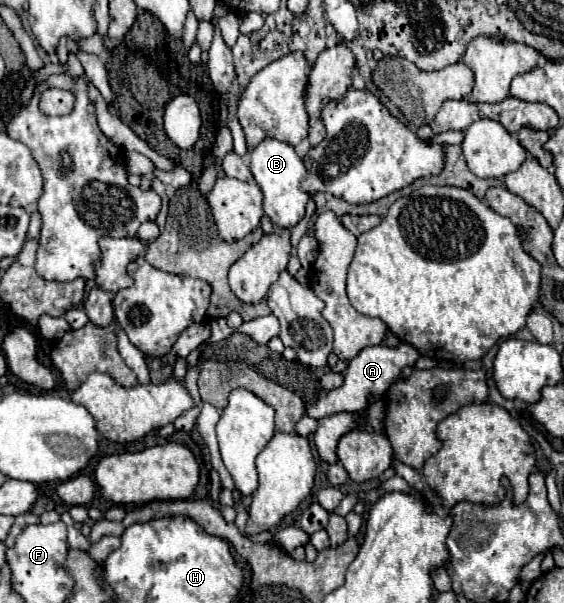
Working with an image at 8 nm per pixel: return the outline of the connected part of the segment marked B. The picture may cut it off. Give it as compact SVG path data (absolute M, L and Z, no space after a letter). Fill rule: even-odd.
M264 138L262 142L258 142L258 146L254 146L250 156L250 172L264 194L264 214L272 218L276 228L290 228L298 224L304 216L310 196L300 188L300 182L308 172L294 146L290 146L288 142L278 142L274 138Z

